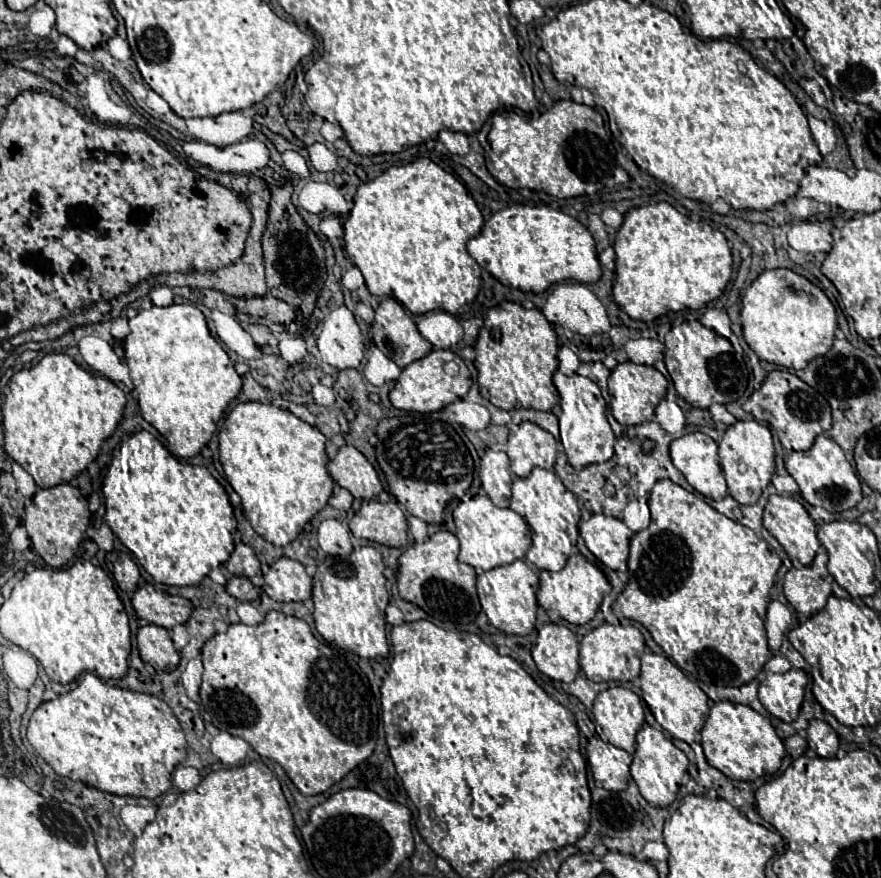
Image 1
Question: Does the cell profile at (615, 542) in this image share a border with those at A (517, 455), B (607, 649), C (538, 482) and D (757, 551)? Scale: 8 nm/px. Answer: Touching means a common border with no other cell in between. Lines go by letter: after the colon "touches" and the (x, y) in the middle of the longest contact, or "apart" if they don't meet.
A: apart
B: apart
C: touches (578, 526)
D: touches (628, 551)

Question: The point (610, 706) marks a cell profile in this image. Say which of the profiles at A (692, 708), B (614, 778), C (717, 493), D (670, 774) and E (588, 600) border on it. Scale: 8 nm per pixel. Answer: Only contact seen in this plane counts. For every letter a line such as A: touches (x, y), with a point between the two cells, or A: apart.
A: touches (642, 702)
B: touches (620, 747)
C: apart
D: touches (635, 738)
E: apart

